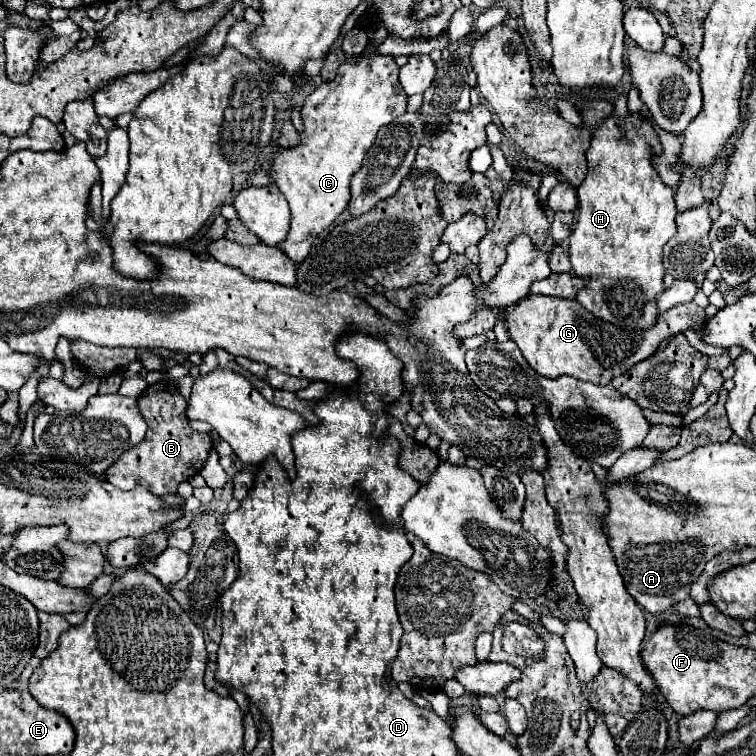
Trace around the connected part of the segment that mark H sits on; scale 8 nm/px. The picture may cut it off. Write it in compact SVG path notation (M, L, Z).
M627 96L615 100L611 116L595 130L587 150L587 176L577 188L579 216L573 234L569 236L569 258L577 276L589 276L589 282L577 294L583 308L597 314L605 322L625 328L649 328L655 324L657 306L655 296L665 290L663 286L663 244L677 234L675 228L675 200L673 190L665 186L653 168L653 156L661 154L659 138L641 112L629 112Z

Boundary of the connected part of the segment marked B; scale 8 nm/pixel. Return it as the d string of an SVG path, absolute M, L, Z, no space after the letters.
M171 380L157 382L143 390L143 394L139 396L139 410L147 420L149 430L143 442L121 454L121 458L117 458L117 462L109 466L109 470L105 472L107 480L113 486L121 490L145 486L155 496L161 496L161 494L173 494L181 482L201 472L213 448L213 442L209 434L195 432L189 426L189 420L185 418L185 406L187 406L185 398L179 394L177 386Z

